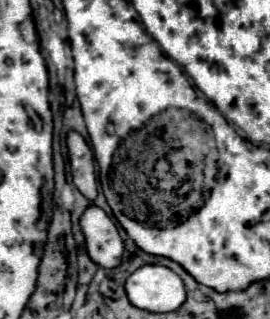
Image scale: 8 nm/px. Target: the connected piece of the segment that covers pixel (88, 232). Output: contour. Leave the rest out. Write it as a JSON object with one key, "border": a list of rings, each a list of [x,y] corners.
{"border":[[[90,205],[80,217],[80,229],[86,239],[90,259],[106,269],[118,267],[124,253],[124,243],[112,219],[96,205]]]}

